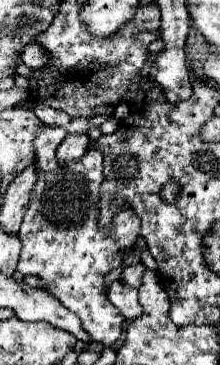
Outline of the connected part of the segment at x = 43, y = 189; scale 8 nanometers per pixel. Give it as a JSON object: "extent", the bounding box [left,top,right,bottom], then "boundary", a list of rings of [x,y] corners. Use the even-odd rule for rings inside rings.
{"extent":[18,125,140,347],"boundary":[[[46,125],[36,141],[36,167],[38,167],[38,183],[32,191],[32,199],[30,199],[30,207],[24,215],[22,227],[20,227],[20,239],[22,239],[22,255],[18,261],[18,271],[22,275],[38,275],[42,277],[48,285],[52,285],[48,291],[70,311],[78,313],[86,333],[94,339],[104,343],[106,347],[110,347],[122,333],[122,323],[124,317],[120,317],[120,311],[108,301],[108,295],[104,291],[104,277],[106,273],[110,273],[112,269],[120,267],[124,255],[122,251],[126,251],[128,247],[132,247],[138,239],[140,233],[140,219],[138,215],[130,213],[124,215],[122,211],[114,217],[114,227],[110,233],[104,233],[104,229],[98,229],[98,199],[100,199],[100,183],[104,181],[102,175],[102,153],[98,149],[88,149],[88,153],[70,165],[60,167],[58,159],[56,159],[56,147],[62,143],[62,139],[66,137],[66,131],[62,127],[52,127]]]}

